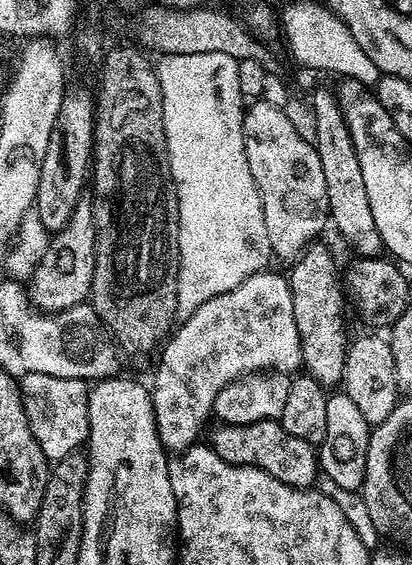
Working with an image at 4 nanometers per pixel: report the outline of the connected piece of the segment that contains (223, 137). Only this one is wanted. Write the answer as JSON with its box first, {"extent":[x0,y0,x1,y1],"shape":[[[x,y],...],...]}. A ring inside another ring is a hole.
{"extent":[156,53,274,321],"shape":[[[226,53],[164,54],[156,62],[163,95],[163,129],[169,168],[179,205],[179,261],[176,318],[184,321],[199,305],[238,287],[256,271],[264,271],[274,258],[263,221],[263,201],[247,165],[243,148],[245,100],[239,90],[239,61]]]}

